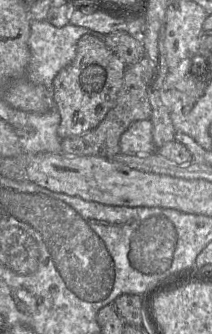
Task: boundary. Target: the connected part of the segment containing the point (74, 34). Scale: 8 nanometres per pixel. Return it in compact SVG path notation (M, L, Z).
M31 20L28 41L30 62L24 76L34 83L52 89L56 75L75 59L78 41L84 35L92 35L102 41L104 41L106 37L106 35L99 32L72 24L67 24L64 27L55 27L46 20Z

